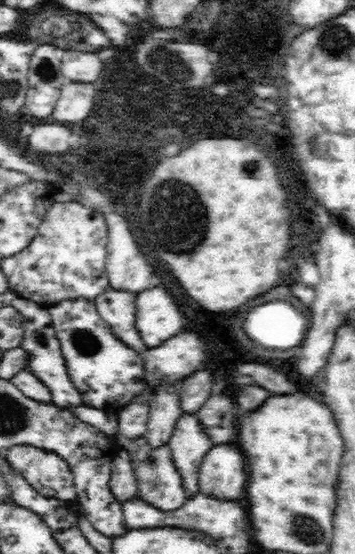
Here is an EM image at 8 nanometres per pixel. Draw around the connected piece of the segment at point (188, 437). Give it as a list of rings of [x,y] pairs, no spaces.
[[[182,416],[178,418],[174,432],[167,442],[171,457],[182,479],[182,488],[187,500],[194,496],[194,492],[200,492],[198,488],[199,466],[213,444],[209,436],[201,428],[200,420],[194,416]]]

